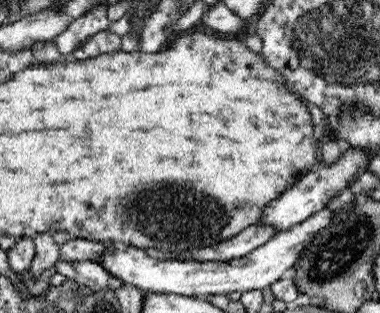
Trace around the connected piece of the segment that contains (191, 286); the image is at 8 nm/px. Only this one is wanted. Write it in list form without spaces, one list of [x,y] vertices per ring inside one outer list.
[[[327,206],[309,216],[305,221],[293,225],[291,229],[280,230],[266,244],[260,245],[255,251],[248,253],[245,257],[238,257],[236,260],[206,262],[195,260],[159,260],[149,256],[144,248],[124,245],[126,246],[126,250],[121,250],[121,247],[119,247],[112,252],[107,252],[98,261],[98,264],[103,267],[103,270],[107,270],[111,276],[120,279],[125,284],[131,284],[141,289],[143,293],[153,292],[177,294],[187,297],[206,297],[208,295],[226,295],[227,293],[233,293],[233,291],[261,291],[266,287],[270,287],[272,283],[281,280],[285,271],[295,268],[295,262],[303,259],[304,255],[302,255],[302,251],[307,249],[311,238],[314,238],[314,235],[318,234],[322,229],[332,226],[332,223],[339,221],[339,219],[340,217],[336,215],[336,211],[332,211]]]

